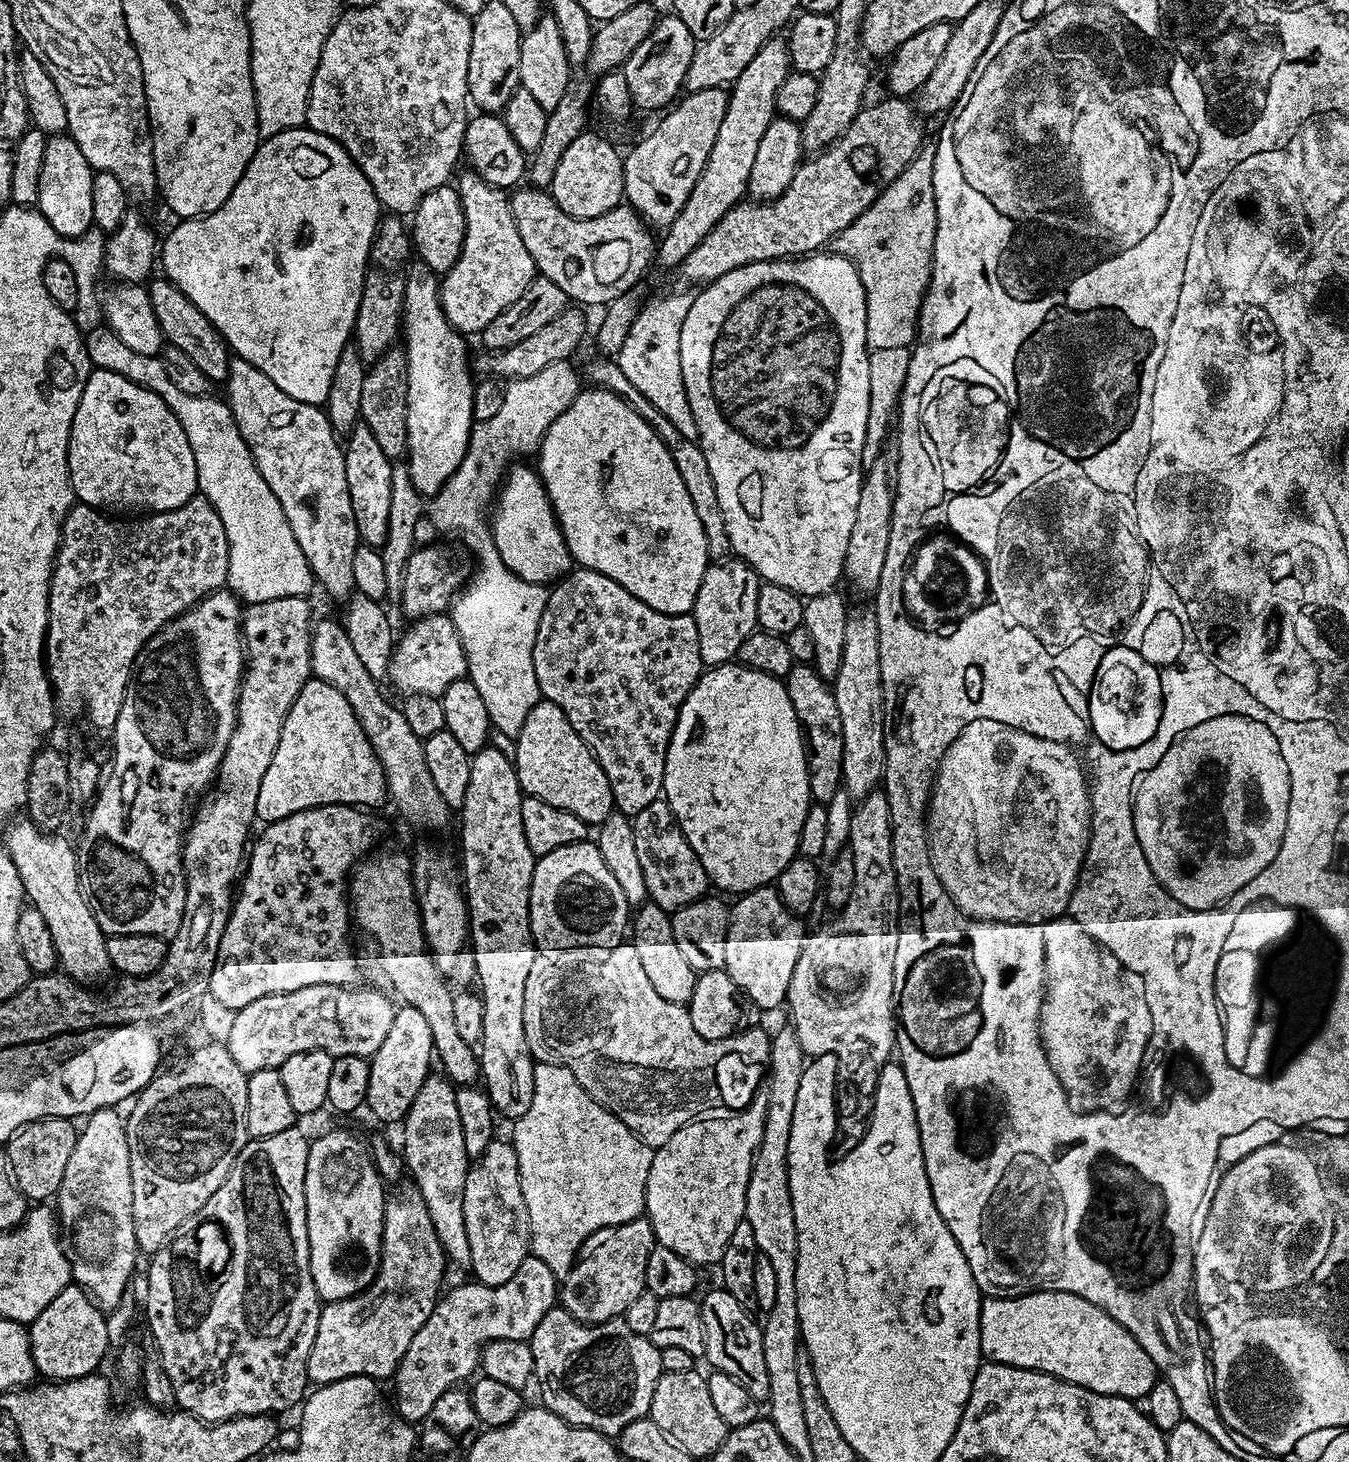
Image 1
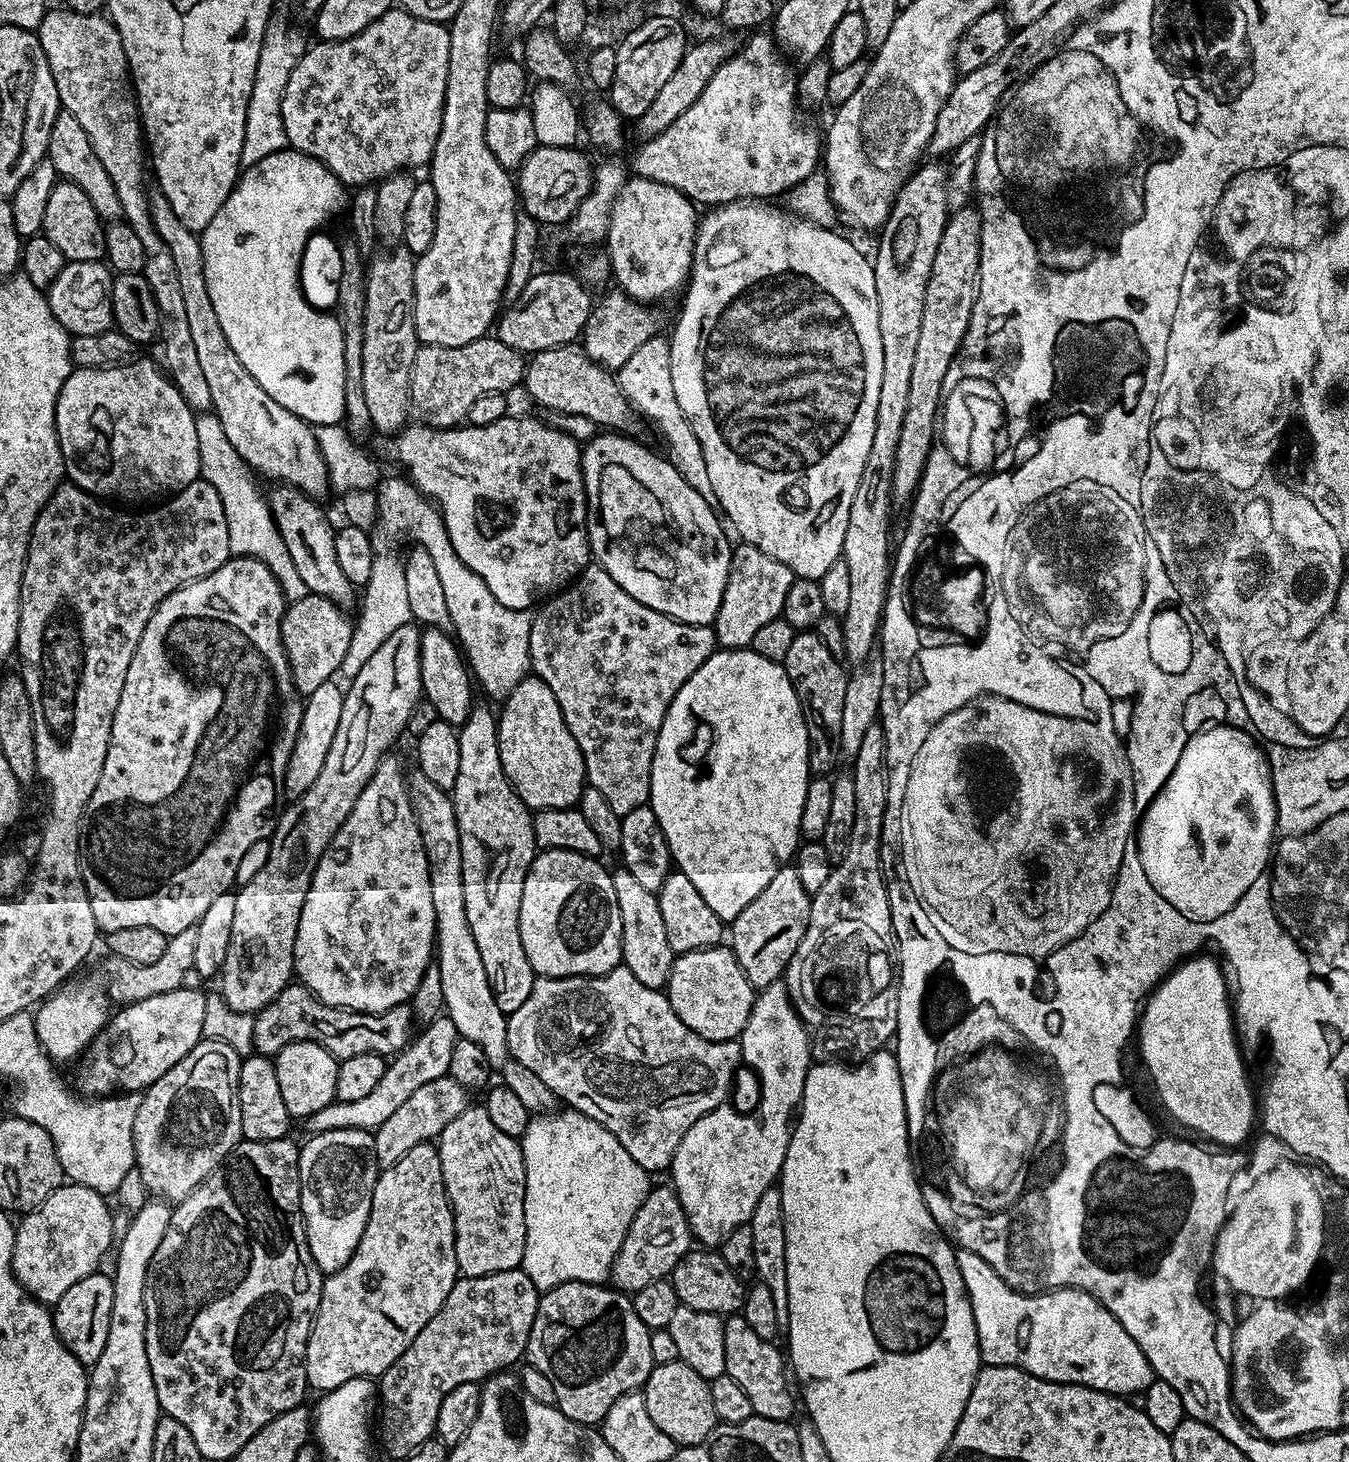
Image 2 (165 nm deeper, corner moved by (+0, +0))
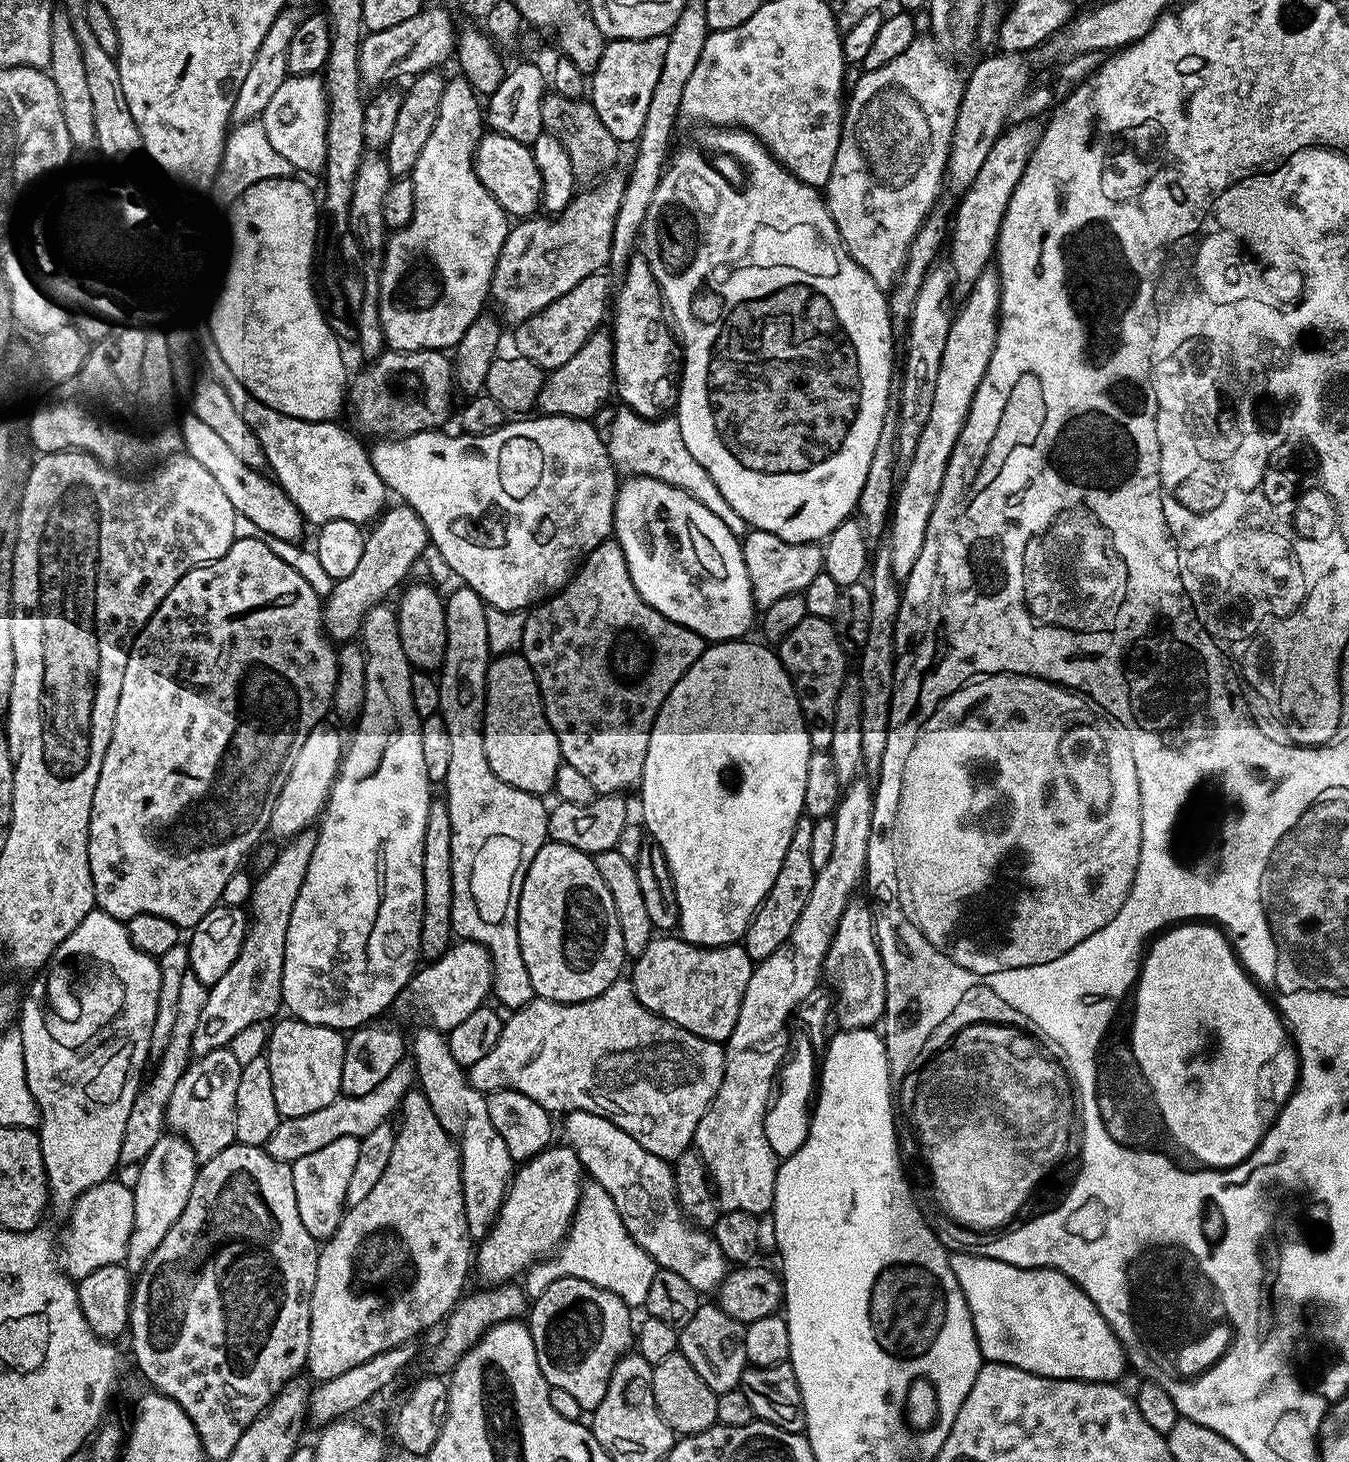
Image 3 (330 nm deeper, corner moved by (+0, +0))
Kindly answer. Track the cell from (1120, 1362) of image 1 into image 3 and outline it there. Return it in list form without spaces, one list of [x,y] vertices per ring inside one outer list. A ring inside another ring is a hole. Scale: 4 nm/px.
[[[953,1251],[948,1257],[950,1270],[962,1286],[962,1294],[972,1315],[980,1355],[994,1364],[1009,1364],[1055,1380],[1089,1380],[1095,1384],[1119,1381],[1126,1371],[1126,1357],[1120,1339],[1102,1318],[1098,1306],[1066,1274],[1057,1268],[1019,1268],[994,1258]]]

